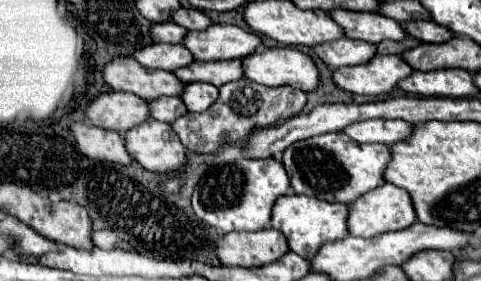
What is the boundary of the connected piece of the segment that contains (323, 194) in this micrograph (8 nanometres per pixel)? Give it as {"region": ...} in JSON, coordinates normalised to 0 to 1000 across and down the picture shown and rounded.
{"region":[[[690,470],[607,512],[590,534],[586,584],[615,690],[649,698],[678,719],[723,726],[740,698],[753,698],[757,683],[798,655],[790,641],[790,612],[798,605],[798,584],[807,584],[807,520],[740,512],[723,498],[711,470]]]}

